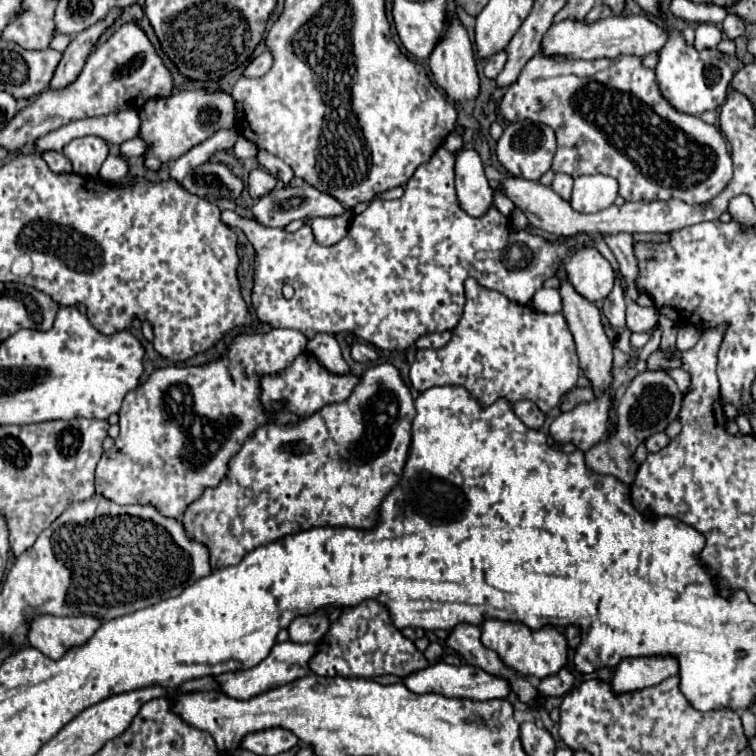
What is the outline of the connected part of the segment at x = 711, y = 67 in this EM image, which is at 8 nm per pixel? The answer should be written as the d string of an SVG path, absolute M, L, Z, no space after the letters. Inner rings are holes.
M670 31L670 37L660 51L658 65L654 69L662 97L676 109L688 115L700 117L704 111L714 111L724 103L730 81L736 73L738 59L720 53L718 49L696 51L692 45L686 45L680 31Z

